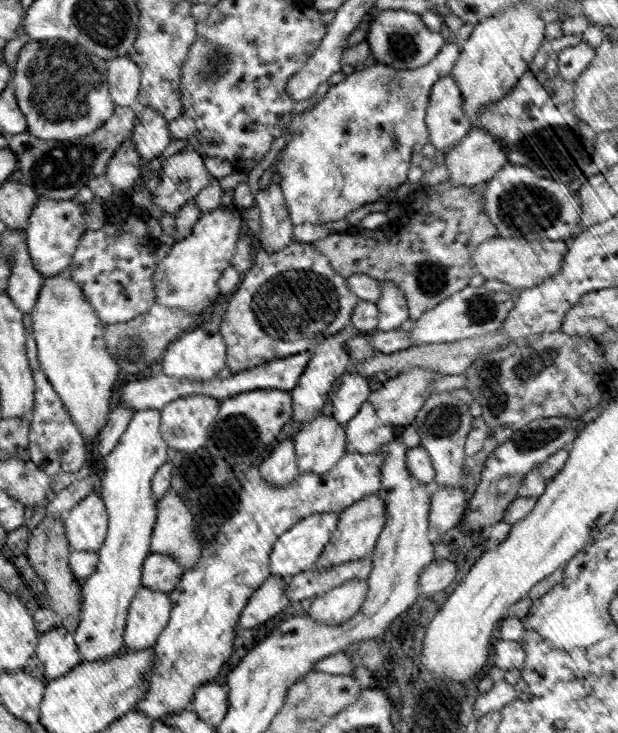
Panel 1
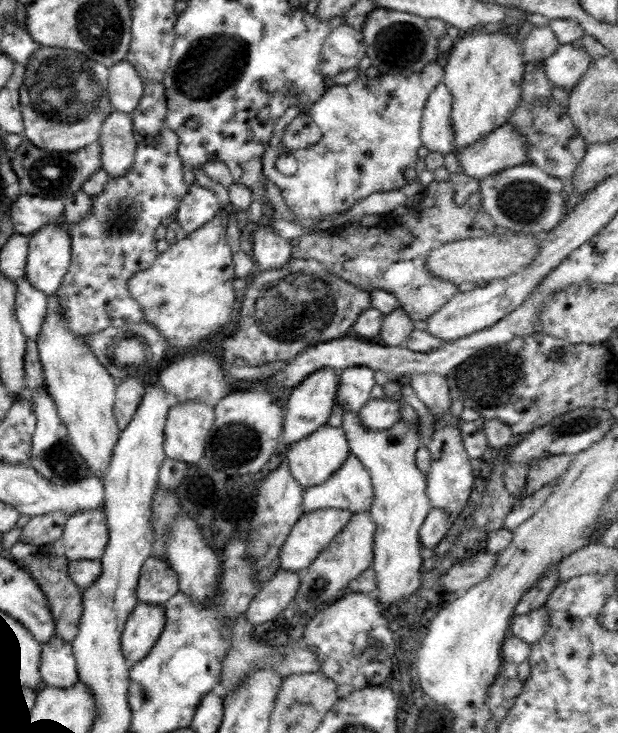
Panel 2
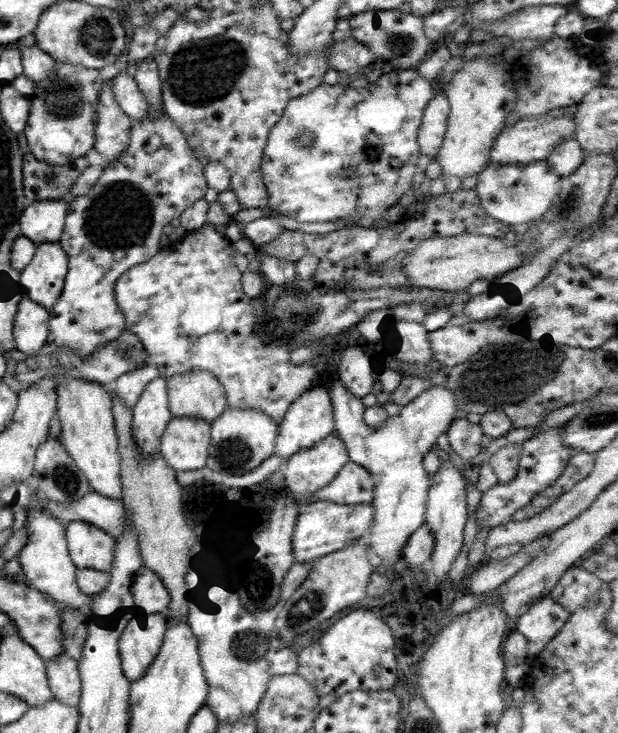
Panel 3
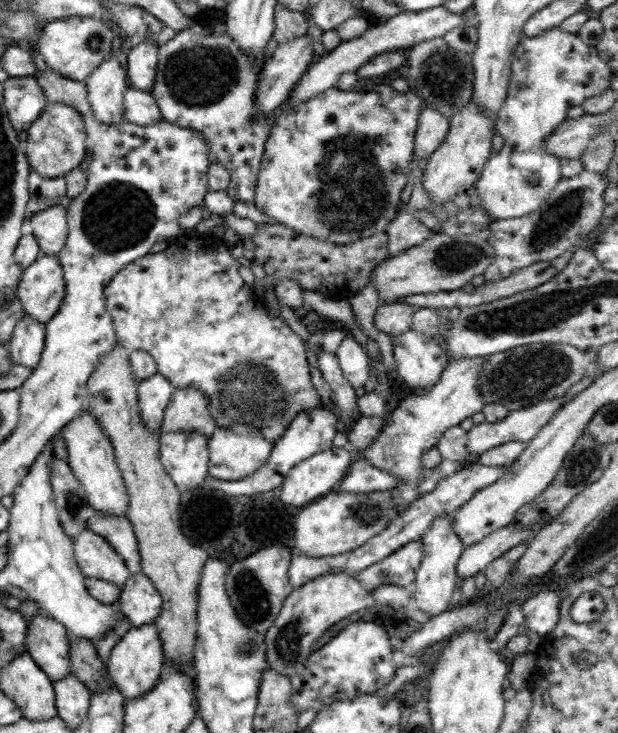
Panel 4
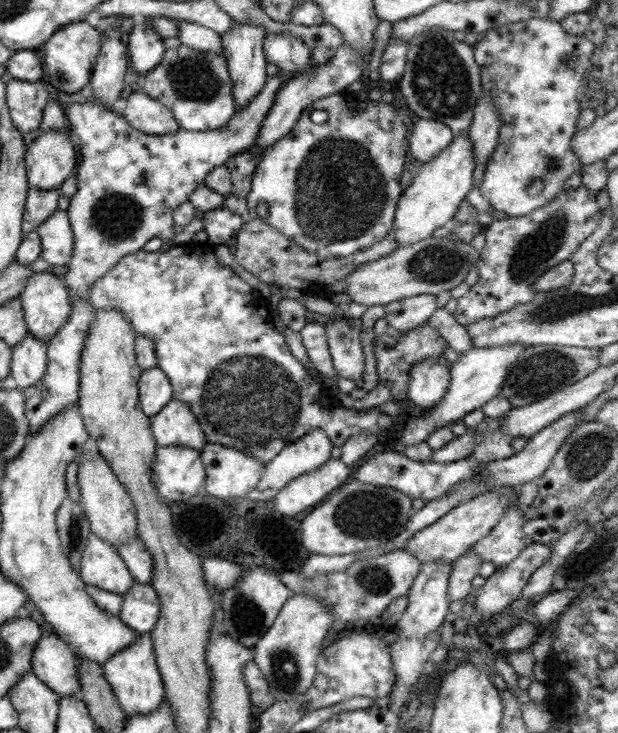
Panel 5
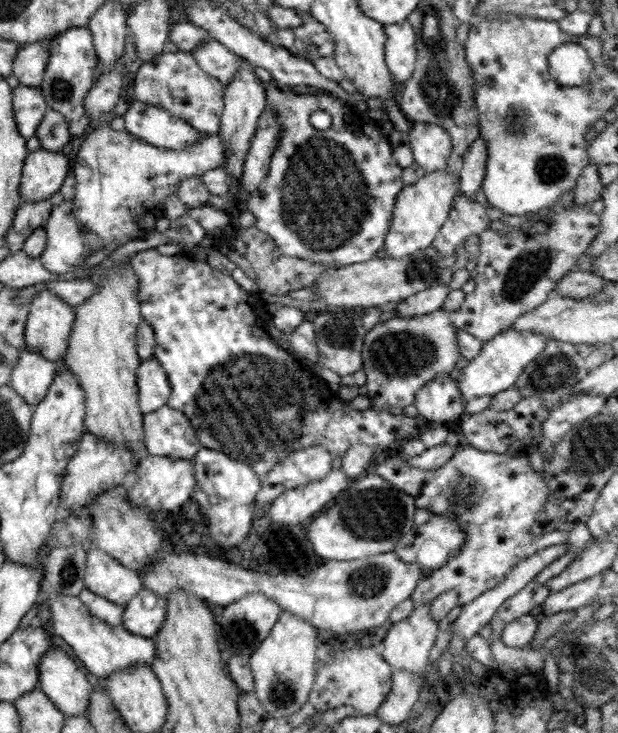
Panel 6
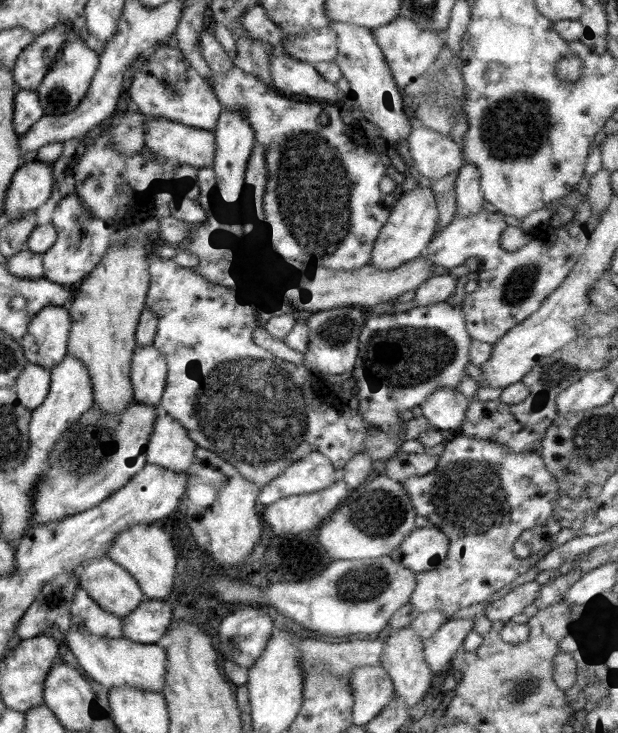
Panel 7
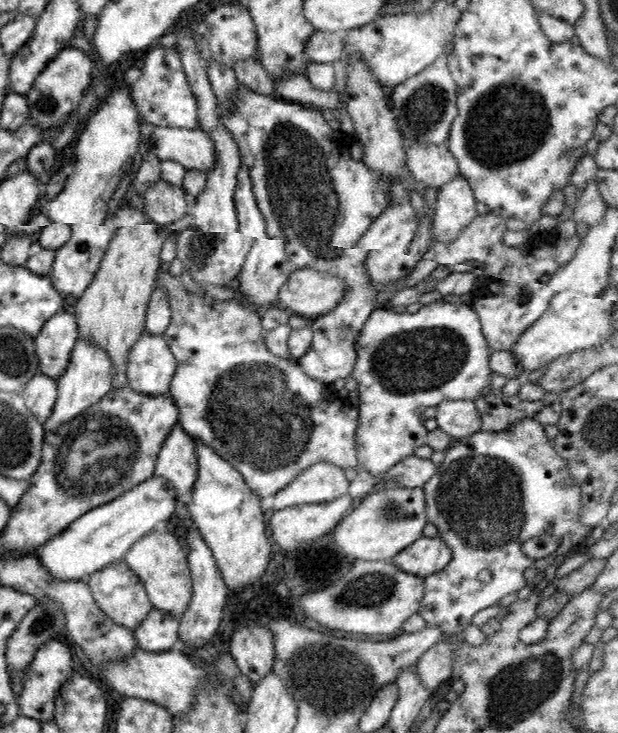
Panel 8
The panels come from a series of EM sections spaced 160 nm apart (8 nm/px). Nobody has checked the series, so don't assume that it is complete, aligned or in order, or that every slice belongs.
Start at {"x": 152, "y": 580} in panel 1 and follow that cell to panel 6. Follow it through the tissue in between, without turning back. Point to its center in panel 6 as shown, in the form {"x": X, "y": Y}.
{"x": 143, "y": 616}

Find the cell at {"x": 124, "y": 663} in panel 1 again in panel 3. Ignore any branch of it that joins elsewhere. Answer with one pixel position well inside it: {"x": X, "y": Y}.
{"x": 45, "y": 732}

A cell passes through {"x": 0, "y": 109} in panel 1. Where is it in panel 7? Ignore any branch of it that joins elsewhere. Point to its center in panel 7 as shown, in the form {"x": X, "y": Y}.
{"x": 27, "y": 110}

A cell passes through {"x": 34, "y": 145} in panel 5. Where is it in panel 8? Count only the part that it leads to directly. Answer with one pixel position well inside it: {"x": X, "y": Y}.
{"x": 7, "y": 209}

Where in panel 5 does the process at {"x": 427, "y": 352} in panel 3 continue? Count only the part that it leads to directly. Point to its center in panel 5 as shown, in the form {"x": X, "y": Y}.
{"x": 428, "y": 382}

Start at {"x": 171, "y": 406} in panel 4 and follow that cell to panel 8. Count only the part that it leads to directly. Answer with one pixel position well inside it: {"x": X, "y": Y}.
{"x": 176, "y": 461}

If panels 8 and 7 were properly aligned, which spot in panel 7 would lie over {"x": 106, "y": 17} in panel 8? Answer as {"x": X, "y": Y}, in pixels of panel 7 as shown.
{"x": 115, "y": 18}

